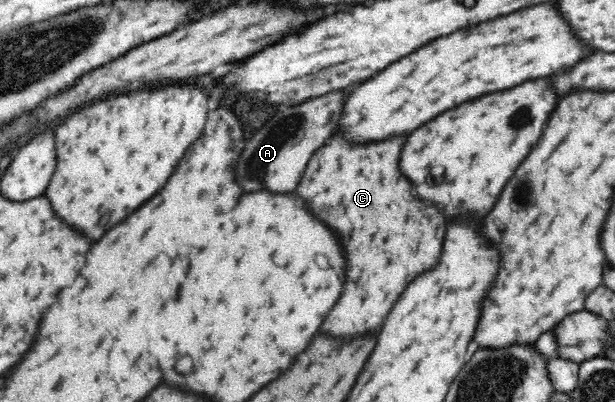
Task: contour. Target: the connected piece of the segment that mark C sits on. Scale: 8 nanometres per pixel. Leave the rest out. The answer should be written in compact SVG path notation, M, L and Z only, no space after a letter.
M337 129L328 138L330 143L323 145L314 152L306 165L306 173L300 179L296 193L304 199L306 206L324 225L336 231L340 245L346 249L346 283L342 297L336 302L336 307L328 313L328 319L322 324L322 333L330 337L352 339L360 335L370 335L380 329L386 315L404 293L404 289L422 273L437 267L442 256L442 243L446 233L444 213L438 211L430 203L420 203L412 195L412 183L404 179L398 171L400 149L406 137L388 139L376 145L350 145L343 133Z

